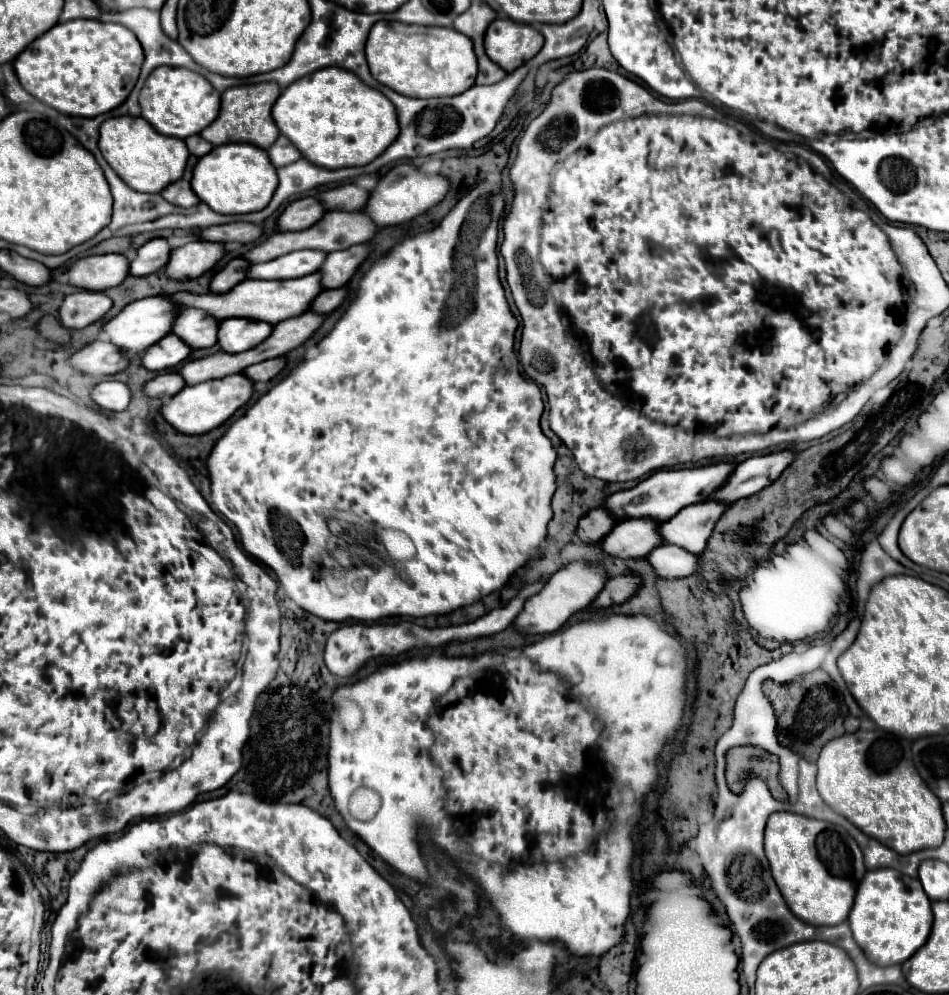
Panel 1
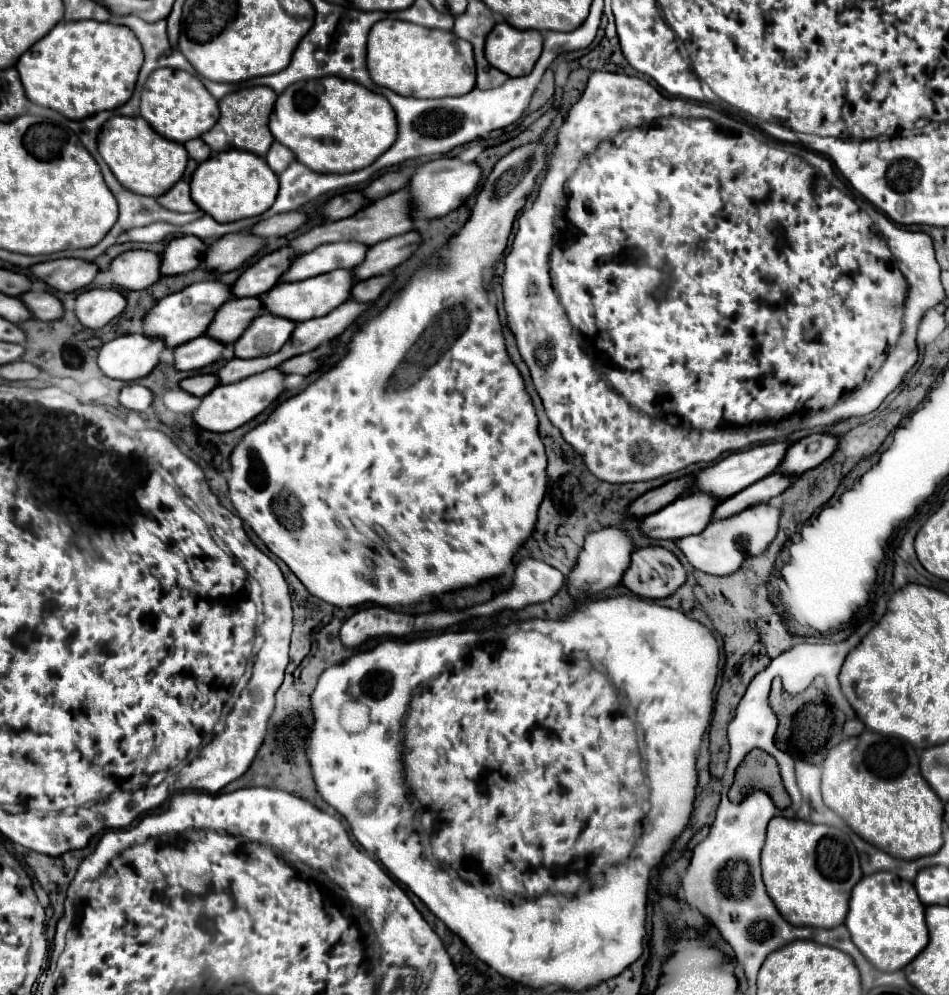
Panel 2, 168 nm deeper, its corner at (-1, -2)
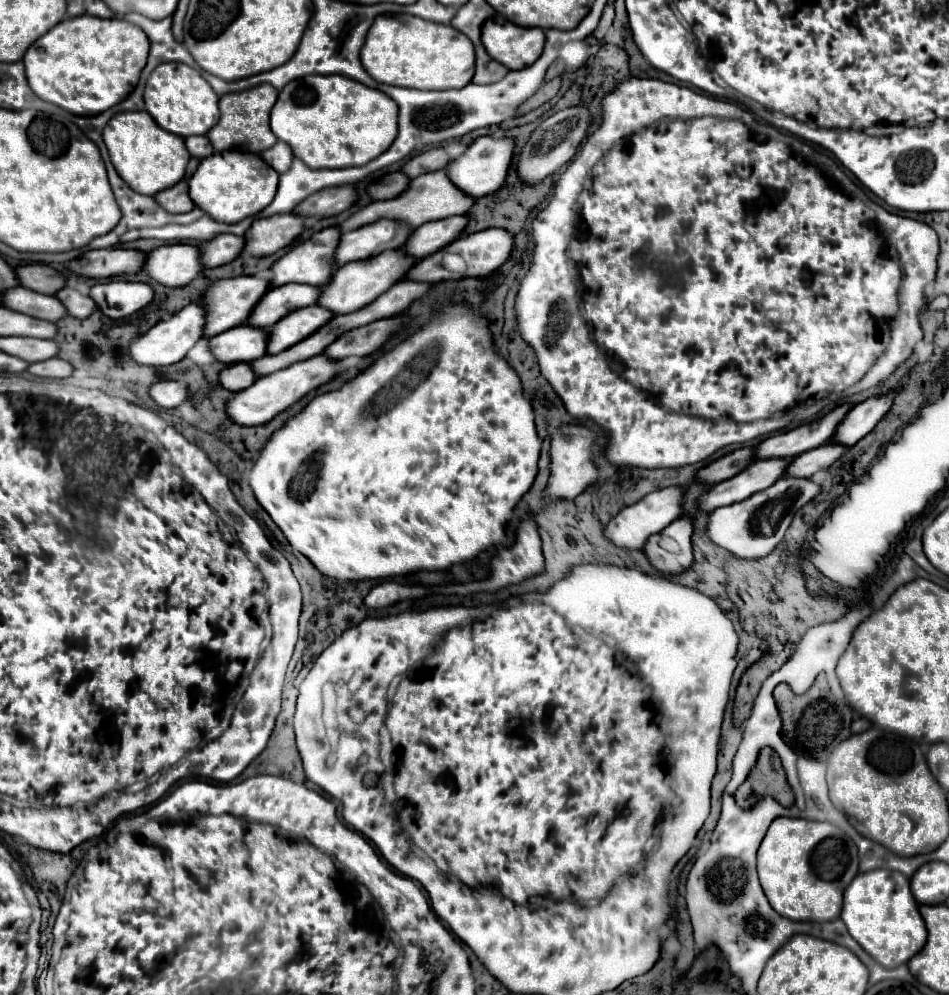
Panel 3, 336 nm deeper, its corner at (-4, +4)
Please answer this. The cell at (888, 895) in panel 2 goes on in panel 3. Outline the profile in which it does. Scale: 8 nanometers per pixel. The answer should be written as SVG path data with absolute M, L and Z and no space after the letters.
M870 870L858 874L844 892L840 918L850 936L882 966L896 968L906 964L926 944L926 926L918 912L918 904L910 894L908 878L892 870Z

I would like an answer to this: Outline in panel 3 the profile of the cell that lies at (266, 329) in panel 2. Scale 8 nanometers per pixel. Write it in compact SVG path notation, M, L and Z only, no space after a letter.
M308 306L294 310L286 318L282 318L276 326L268 328L270 332L270 350L268 354L278 354L296 342L302 342L316 330L320 330L324 324L328 324L336 314L332 310L326 310L322 306Z

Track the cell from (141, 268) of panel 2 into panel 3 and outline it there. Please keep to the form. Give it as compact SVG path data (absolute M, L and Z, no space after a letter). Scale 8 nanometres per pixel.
M192 244L156 248L148 254L144 270L164 286L186 286L204 270L200 248Z

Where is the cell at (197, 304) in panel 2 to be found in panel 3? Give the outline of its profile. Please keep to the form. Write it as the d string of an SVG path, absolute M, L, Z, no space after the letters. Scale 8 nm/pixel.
M238 276L230 280L218 280L204 292L204 306L206 306L206 334L216 336L234 326L242 326L248 322L254 306L260 302L262 294L270 290L270 280L260 276Z

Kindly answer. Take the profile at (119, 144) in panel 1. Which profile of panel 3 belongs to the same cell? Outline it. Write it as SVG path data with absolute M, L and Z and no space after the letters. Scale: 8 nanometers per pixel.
M144 110L114 114L104 128L104 142L116 172L138 194L154 196L178 184L186 174L190 154L184 146L184 138L162 130Z

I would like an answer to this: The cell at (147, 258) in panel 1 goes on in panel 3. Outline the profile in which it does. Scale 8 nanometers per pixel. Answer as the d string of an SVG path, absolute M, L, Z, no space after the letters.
M220 234L218 238L210 240L202 248L202 264L206 268L216 268L236 260L246 246L246 238L234 234Z

